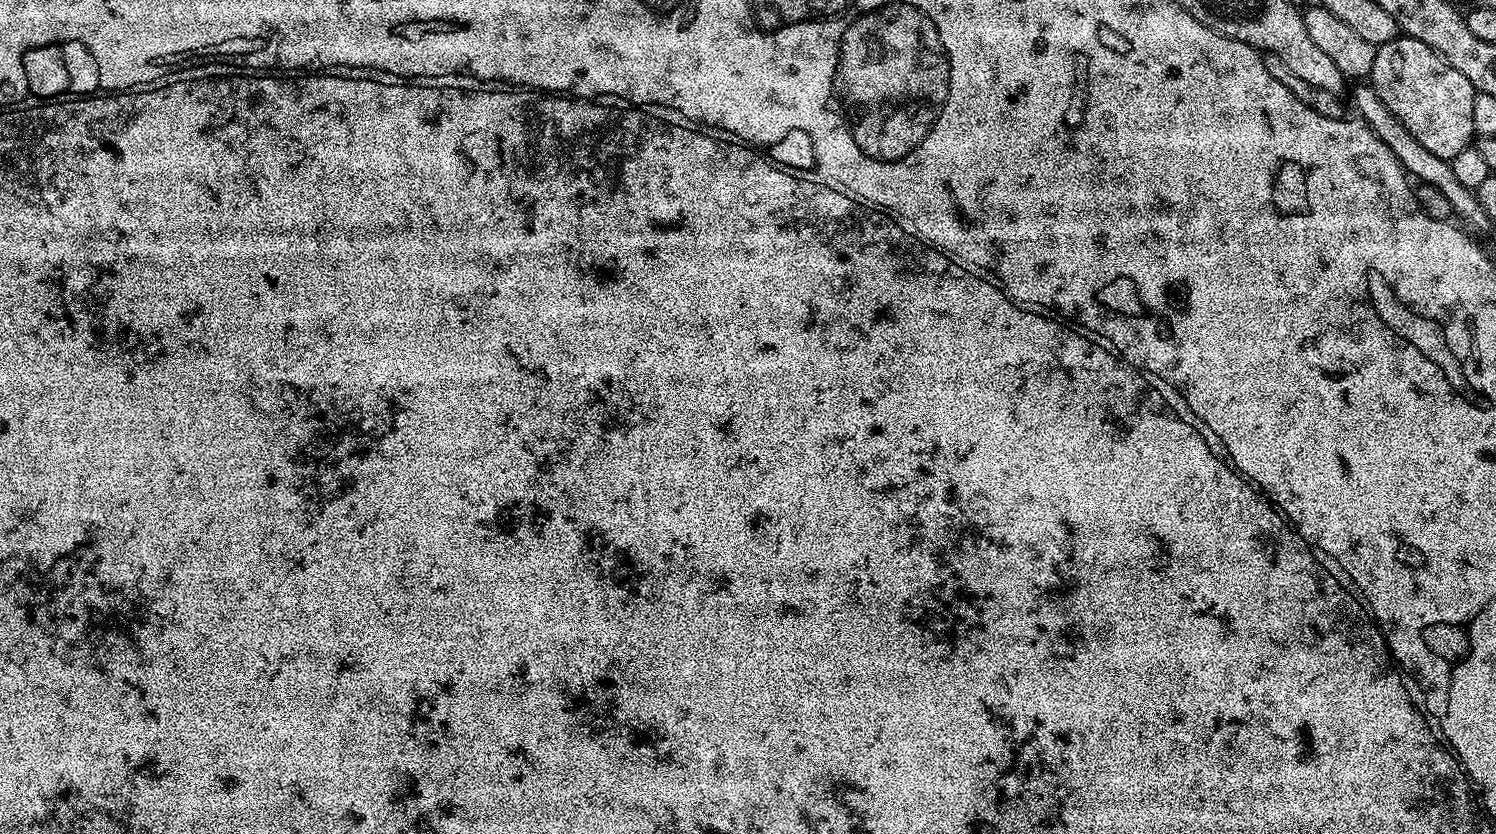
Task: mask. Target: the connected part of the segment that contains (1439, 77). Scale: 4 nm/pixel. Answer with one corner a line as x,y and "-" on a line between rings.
1398,35
1390,42
1379,45
1374,58
1372,75
1370,77
1372,89
1386,102
1386,106
1406,126
1406,130
1430,150
1430,154
1438,154
1438,158
1451,162
1462,150
1466,150
1473,143
1476,131
1474,130
1474,98
1476,87
1463,74
1458,74
1454,66
1450,66
1426,42
1418,42
1413,36

